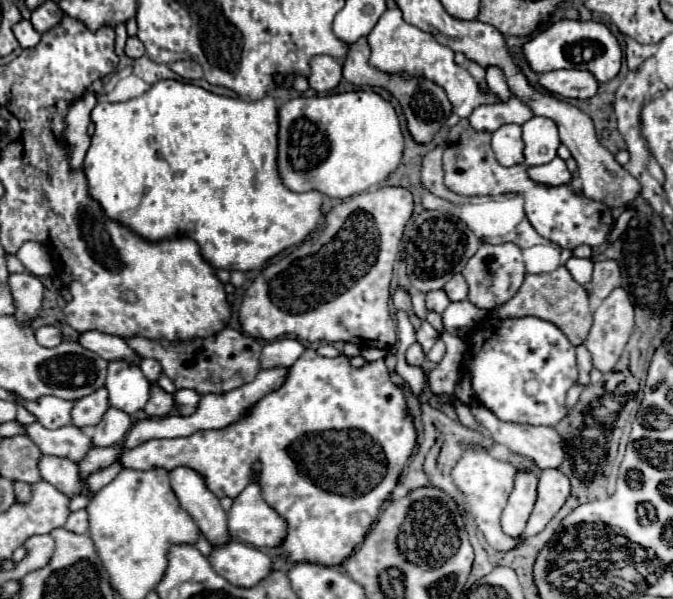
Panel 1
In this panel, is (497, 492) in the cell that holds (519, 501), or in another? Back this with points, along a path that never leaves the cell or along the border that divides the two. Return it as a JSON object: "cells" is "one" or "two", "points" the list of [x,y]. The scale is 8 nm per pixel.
{"cells":"two","points":[[519,468],[515,478],[514,490],[511,490],[507,505],[501,514],[501,528],[508,537],[520,541]]}

